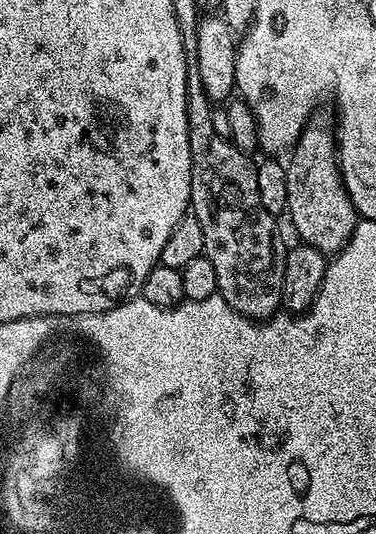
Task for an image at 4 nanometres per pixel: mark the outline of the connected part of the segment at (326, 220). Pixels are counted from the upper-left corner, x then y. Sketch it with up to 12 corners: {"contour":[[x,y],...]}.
{"contour":[[313,114],[286,163],[286,219],[335,257],[358,216],[333,116]]}

